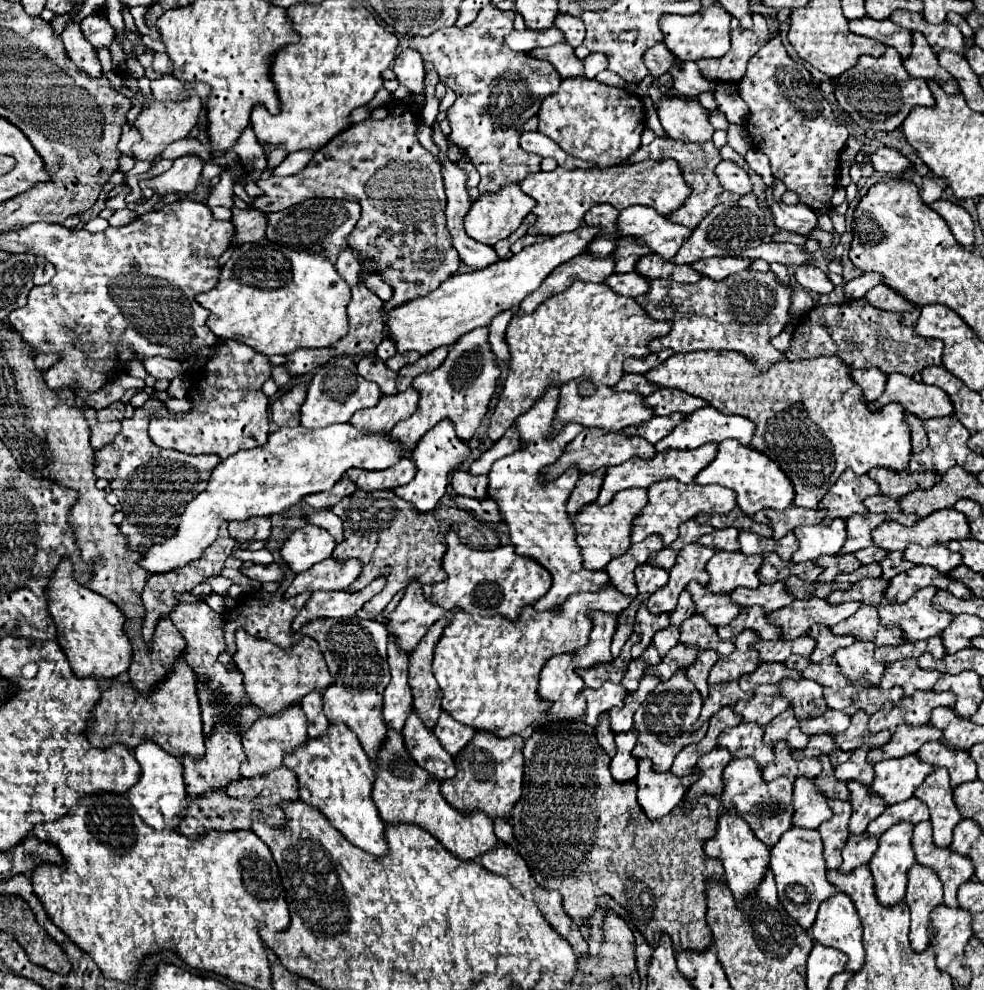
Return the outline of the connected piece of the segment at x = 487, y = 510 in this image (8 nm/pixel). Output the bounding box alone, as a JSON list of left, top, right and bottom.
[451,495,503,525]

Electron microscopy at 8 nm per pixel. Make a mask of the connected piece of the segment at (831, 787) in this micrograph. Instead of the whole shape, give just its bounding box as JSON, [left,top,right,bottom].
[815,755,849,801]

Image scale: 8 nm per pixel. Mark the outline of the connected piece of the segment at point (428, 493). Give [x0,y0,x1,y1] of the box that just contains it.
[393,421,469,513]

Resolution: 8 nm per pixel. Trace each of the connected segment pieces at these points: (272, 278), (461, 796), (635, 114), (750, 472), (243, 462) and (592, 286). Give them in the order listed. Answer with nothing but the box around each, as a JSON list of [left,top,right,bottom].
[[197,239,349,357],[441,731,525,821],[539,77,645,167],[695,439,793,517],[139,423,405,575],[489,281,671,441]]

